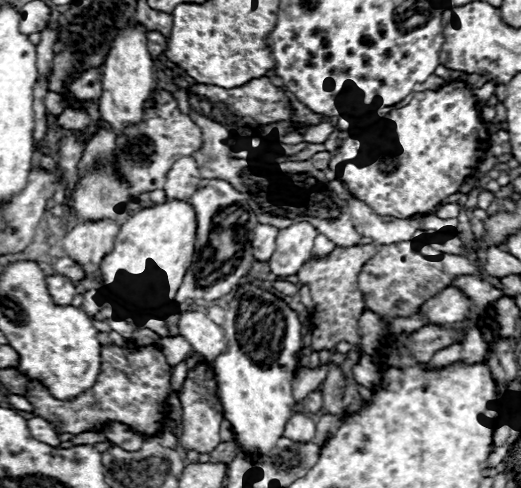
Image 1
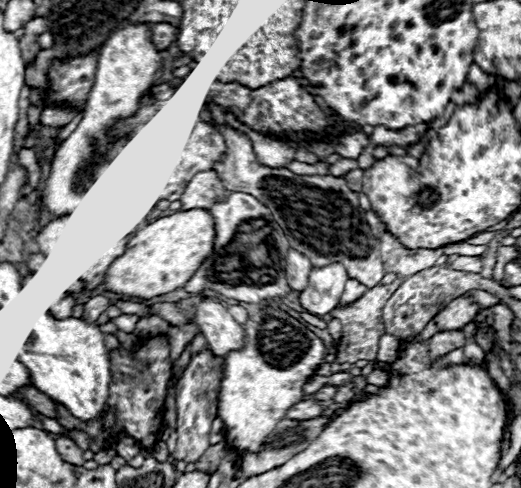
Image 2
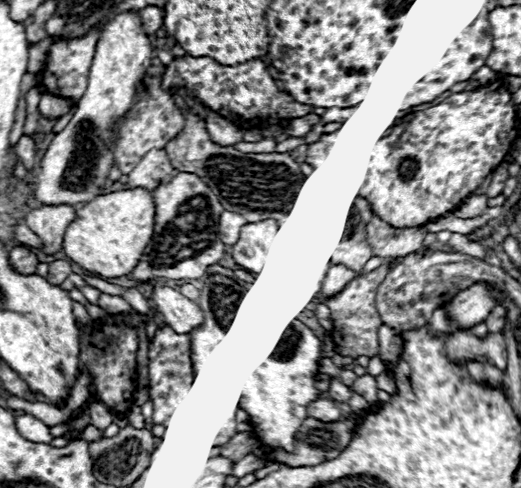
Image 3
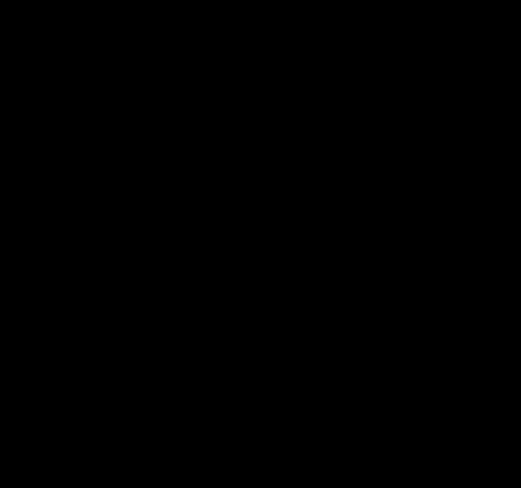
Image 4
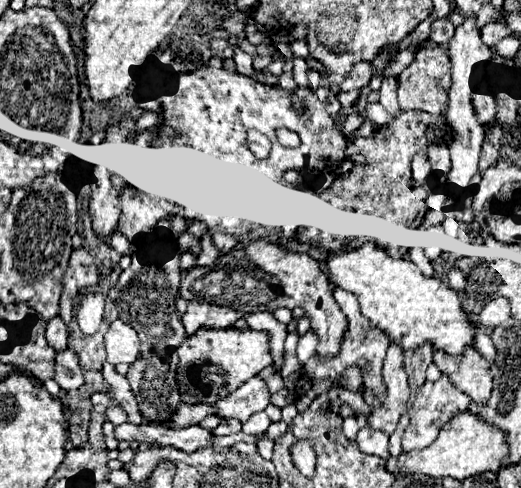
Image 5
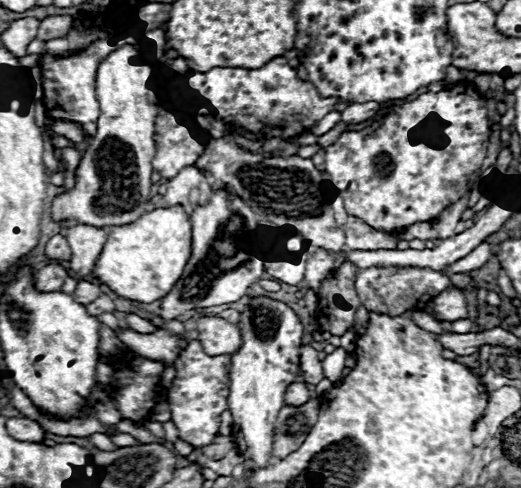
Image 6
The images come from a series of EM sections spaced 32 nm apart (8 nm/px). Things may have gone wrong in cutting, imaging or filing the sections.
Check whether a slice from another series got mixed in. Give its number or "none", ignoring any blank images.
5

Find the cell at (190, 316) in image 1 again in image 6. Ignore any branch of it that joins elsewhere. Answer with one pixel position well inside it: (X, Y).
(220, 338)

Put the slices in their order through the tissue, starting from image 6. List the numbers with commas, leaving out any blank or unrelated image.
6, 3, 2, 1

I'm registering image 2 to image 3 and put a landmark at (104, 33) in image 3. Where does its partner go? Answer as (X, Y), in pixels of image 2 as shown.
(104, 48)

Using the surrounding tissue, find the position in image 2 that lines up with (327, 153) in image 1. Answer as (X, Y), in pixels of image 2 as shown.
(361, 172)

